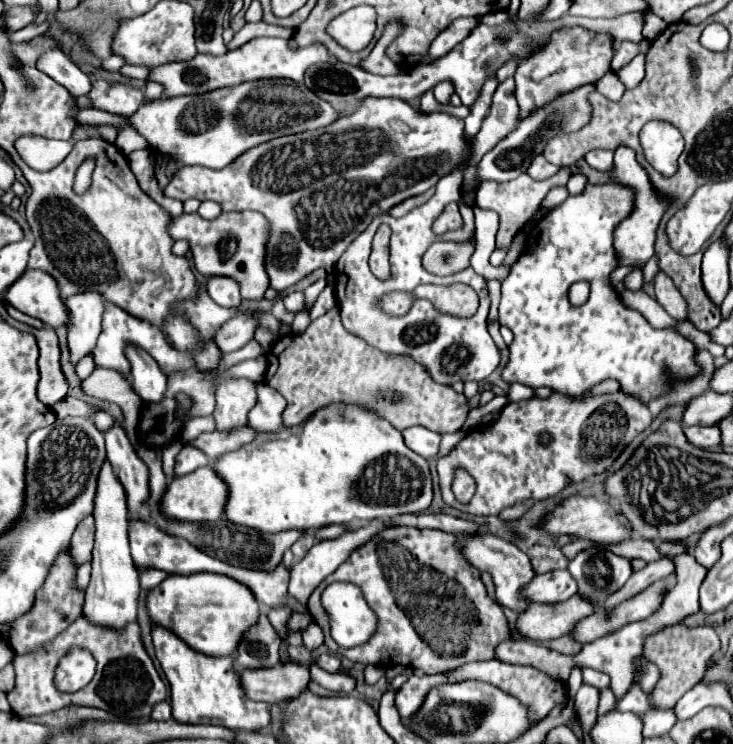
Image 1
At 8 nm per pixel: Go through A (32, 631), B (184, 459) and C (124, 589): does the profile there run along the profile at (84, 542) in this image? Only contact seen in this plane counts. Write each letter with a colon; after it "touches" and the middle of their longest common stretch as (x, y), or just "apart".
A: touches (72, 555)
B: apart
C: touches (94, 535)

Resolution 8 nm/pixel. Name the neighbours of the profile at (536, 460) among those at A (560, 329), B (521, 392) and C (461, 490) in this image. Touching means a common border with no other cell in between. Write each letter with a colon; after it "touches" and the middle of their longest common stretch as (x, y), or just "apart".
A: touches (634, 395)
B: touches (520, 399)
C: touches (473, 482)

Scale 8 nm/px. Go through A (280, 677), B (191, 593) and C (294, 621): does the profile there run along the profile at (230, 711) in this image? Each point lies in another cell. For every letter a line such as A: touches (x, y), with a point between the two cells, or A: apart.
A: touches (246, 694)
B: touches (185, 643)
C: apart

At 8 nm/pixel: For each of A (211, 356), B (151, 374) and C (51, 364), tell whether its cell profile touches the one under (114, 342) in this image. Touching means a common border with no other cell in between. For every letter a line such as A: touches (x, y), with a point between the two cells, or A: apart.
A: touches (195, 359)
B: touches (152, 359)
C: apart

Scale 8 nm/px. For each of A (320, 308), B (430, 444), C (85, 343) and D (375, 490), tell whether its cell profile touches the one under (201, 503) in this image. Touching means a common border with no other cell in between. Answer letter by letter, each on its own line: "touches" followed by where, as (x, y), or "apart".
A: apart
B: apart
C: apart
D: touches (224, 485)

